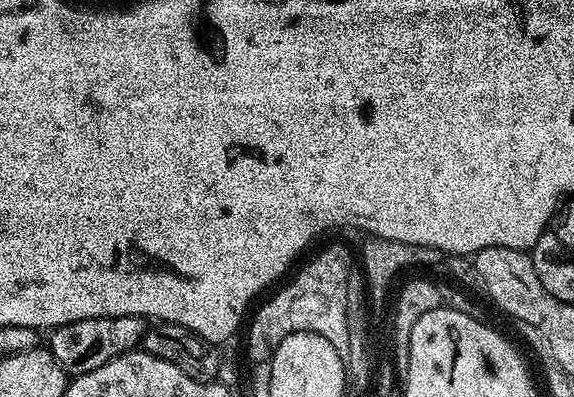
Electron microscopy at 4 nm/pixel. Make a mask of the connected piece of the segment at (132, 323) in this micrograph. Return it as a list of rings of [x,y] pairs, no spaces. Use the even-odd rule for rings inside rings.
[[[137,315],[132,317],[88,317],[84,321],[72,321],[68,325],[53,328],[49,332],[48,349],[52,353],[52,357],[56,357],[58,364],[66,370],[67,376],[73,377],[92,373],[92,369],[100,369],[100,365],[135,350],[141,344],[142,336],[146,334],[147,330],[147,324]]]

